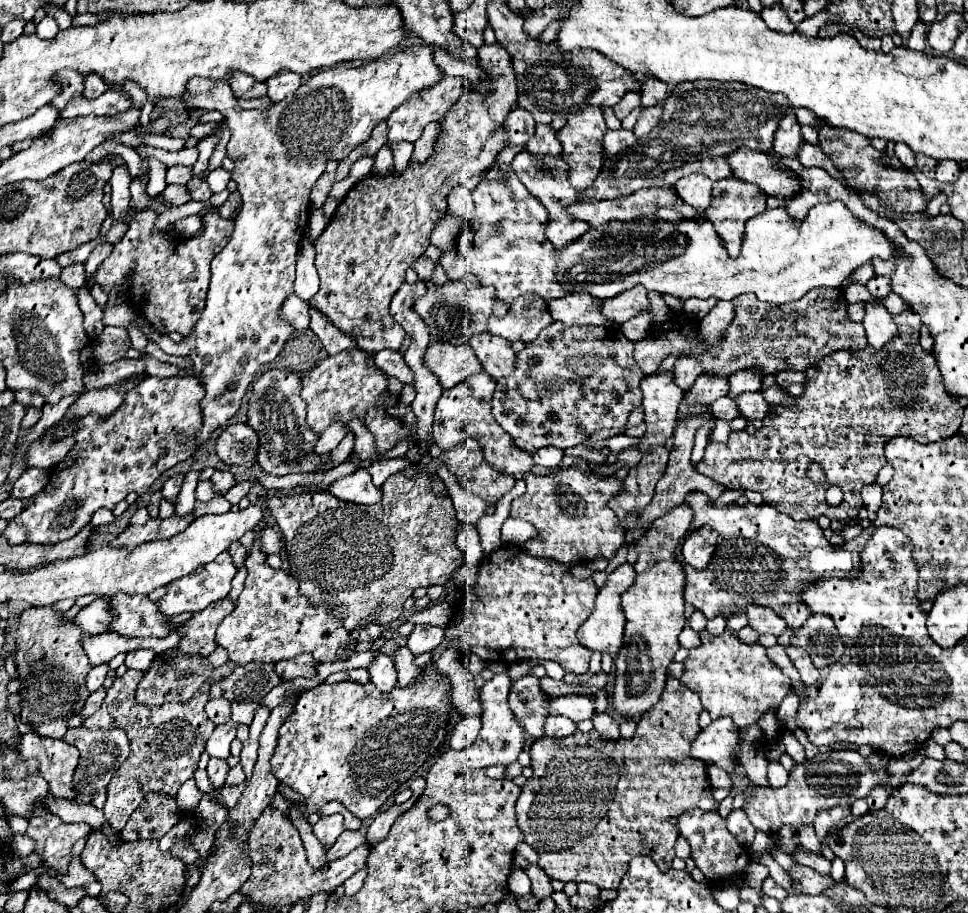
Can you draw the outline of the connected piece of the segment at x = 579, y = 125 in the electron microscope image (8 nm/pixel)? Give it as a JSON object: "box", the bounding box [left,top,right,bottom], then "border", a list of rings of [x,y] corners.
{"box":[558,108,606,190],"border":[[[584,108],[578,114],[568,118],[568,124],[558,130],[558,140],[562,142],[562,158],[570,164],[570,184],[576,190],[586,190],[596,180],[602,166],[602,136],[606,132],[606,124],[600,108]]]}

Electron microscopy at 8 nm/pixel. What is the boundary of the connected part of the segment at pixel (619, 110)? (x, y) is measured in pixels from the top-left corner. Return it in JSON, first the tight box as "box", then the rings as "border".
{"box":[614,92,640,120],"border":[[[628,92],[616,106],[614,106],[614,114],[618,120],[624,120],[634,108],[640,106],[640,94],[638,92]]]}

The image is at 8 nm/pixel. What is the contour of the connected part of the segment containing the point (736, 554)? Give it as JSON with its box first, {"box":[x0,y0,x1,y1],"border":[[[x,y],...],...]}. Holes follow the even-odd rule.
{"box":[684,492,860,632],"border":[[[690,492],[684,502],[694,510],[694,524],[708,524],[718,532],[716,552],[704,570],[684,564],[684,600],[694,604],[694,608],[706,618],[714,618],[718,614],[730,616],[734,612],[744,612],[750,604],[760,604],[778,612],[796,632],[812,614],[808,606],[798,600],[806,580],[834,576],[850,578],[860,572],[860,553],[832,546],[814,520],[796,522],[768,504],[728,504],[718,508],[700,492]],[[700,518],[704,522],[698,522]]]}

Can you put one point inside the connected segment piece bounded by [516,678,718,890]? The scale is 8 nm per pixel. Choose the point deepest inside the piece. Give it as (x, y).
(598, 850)

